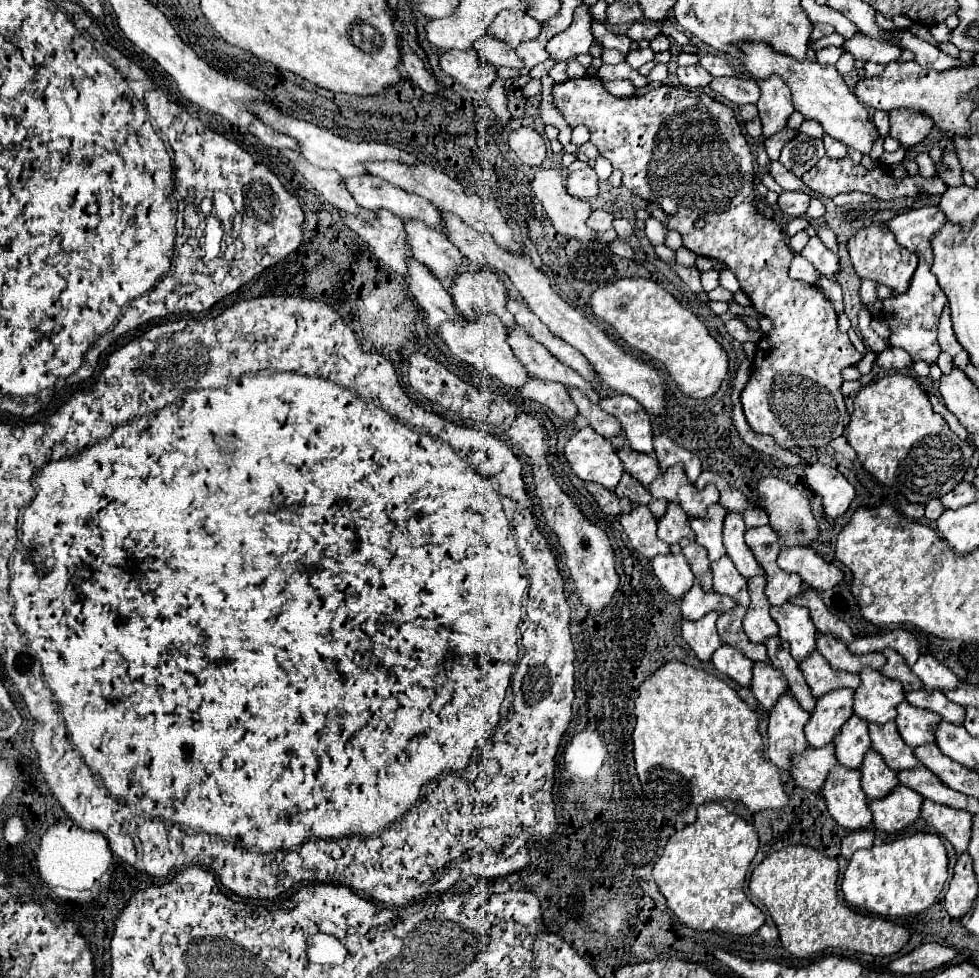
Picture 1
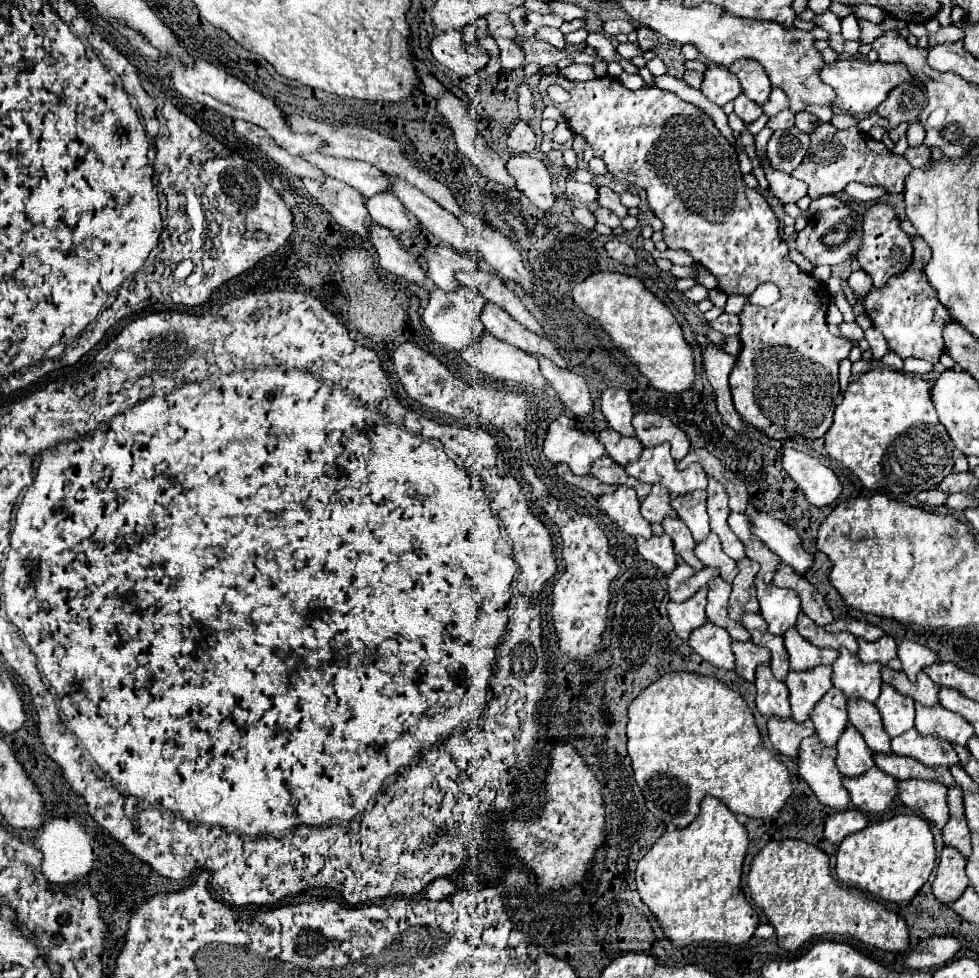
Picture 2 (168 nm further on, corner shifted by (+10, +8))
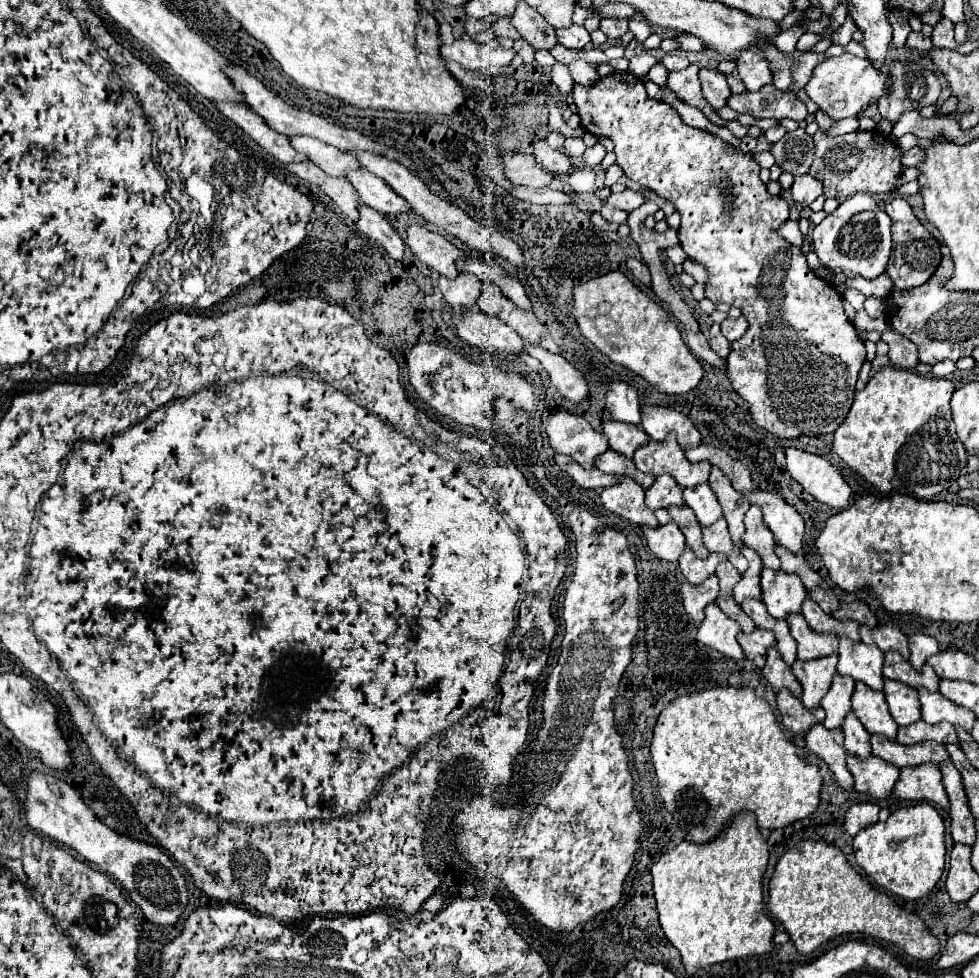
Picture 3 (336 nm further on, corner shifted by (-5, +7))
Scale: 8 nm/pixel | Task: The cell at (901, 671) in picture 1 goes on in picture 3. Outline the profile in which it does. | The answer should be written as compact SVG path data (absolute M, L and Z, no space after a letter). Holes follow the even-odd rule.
M861 626L861 640L865 644L875 644L881 652L897 650L905 660L909 660L907 636L893 626L877 626L875 630L867 630L867 626Z

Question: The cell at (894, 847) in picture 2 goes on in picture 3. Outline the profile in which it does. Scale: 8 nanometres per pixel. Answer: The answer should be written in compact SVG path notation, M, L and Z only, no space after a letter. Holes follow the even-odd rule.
M931 804L893 812L885 822L863 828L853 840L855 860L873 882L905 900L927 896L945 870L945 824Z

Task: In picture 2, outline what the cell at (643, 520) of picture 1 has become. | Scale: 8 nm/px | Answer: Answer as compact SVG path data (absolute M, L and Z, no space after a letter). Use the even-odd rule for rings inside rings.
M618 487L614 493L598 497L598 505L606 511L622 531L632 537L652 537L650 523L640 515L640 501L630 487Z

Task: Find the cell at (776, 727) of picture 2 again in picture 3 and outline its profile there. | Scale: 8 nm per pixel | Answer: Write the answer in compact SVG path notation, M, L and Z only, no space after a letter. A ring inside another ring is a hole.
M781 690L777 694L777 706L783 718L783 726L795 736L805 736L811 726L823 724L825 720L823 708L813 712L807 710L799 698L793 698L793 694L789 694L789 690Z

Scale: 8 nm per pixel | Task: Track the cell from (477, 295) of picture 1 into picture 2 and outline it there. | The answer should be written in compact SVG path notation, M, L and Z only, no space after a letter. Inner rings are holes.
M442 245L426 247L422 257L426 259L426 265L428 265L426 269L428 279L432 279L434 285L440 287L442 291L454 291L454 287L458 285L454 271L458 269L468 271L474 267L474 263L468 257L460 255L458 251L450 247L442 247Z

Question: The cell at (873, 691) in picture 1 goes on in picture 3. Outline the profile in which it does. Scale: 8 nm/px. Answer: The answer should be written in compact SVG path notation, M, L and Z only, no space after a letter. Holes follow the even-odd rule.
M839 638L839 666L841 676L851 676L855 682L867 684L871 690L883 690L883 662L885 654L877 646L855 644L849 638Z

